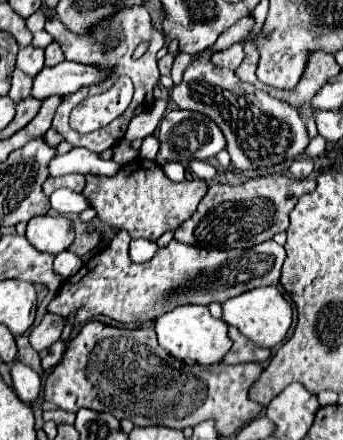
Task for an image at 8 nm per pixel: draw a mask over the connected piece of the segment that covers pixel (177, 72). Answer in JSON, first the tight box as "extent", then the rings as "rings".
{"extent":[172,53,196,85],"rings":[[[178,53],[178,57],[174,59],[174,67],[172,67],[172,81],[178,85],[182,79],[184,69],[194,61],[196,55],[186,55],[186,53]]]}

